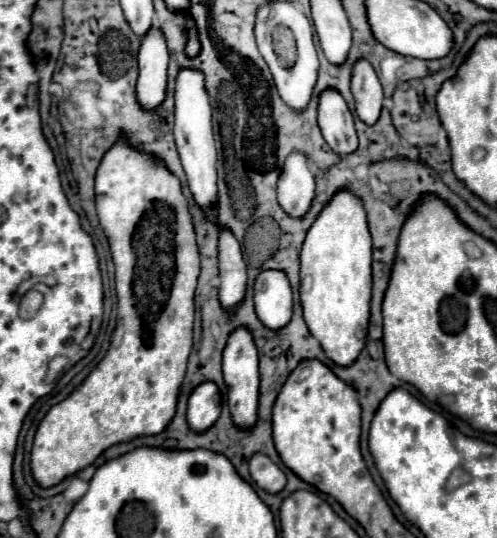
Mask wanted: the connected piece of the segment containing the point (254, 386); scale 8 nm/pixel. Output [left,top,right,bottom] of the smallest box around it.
[223,328,259,428]

